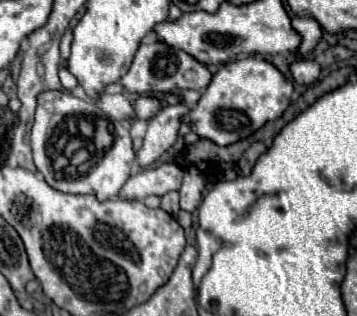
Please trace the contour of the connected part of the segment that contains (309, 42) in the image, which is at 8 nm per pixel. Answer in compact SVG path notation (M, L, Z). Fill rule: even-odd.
M293 17L291 25L301 35L301 45L297 47L297 55L299 57L309 57L323 37L321 27L317 25L315 19L303 19L303 17Z

